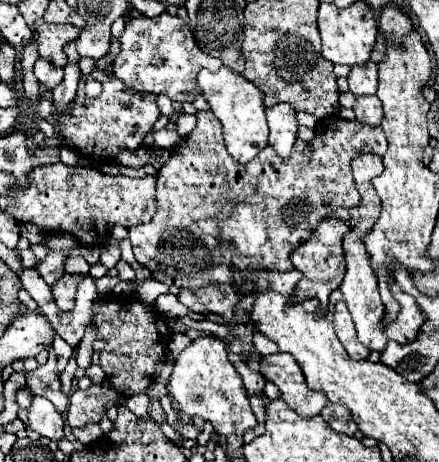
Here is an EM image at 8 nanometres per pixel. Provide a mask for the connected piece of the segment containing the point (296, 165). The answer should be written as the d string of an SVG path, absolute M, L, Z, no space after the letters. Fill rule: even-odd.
M206 110L206 112L196 112L198 114L198 124L196 128L186 136L182 138L174 148L172 148L172 154L168 158L168 162L160 168L158 176L156 176L156 202L158 202L158 210L154 214L154 218L148 222L148 224L140 224L140 226L134 226L130 228L130 242L132 242L132 250L134 250L134 256L136 260L146 266L150 270L150 274L162 282L166 282L168 286L178 286L178 288L198 288L198 286L206 286L210 282L228 282L232 284L232 272L230 272L230 266L236 266L240 270L248 270L248 268L276 268L276 270L290 270L294 268L292 262L290 262L290 254L292 250L296 250L302 242L306 242L310 238L310 234L316 230L316 226L328 218L334 210L338 208L354 208L360 204L360 194L354 186L354 180L352 180L352 170L350 170L350 162L352 158L358 154L358 152L374 152L378 156L384 156L386 152L386 138L384 138L384 132L382 128L372 128L372 126L366 126L358 120L344 120L336 114L332 116L326 116L322 120L318 120L318 130L316 130L316 136L312 140L312 156L310 160L306 160L302 156L300 150L296 150L288 160L282 160L278 158L276 150L272 146L266 146L266 150L262 150L254 160L250 160L248 164L238 164L234 162L234 158L230 158L226 146L224 146L224 140L222 140L222 124L214 118L212 110Z

